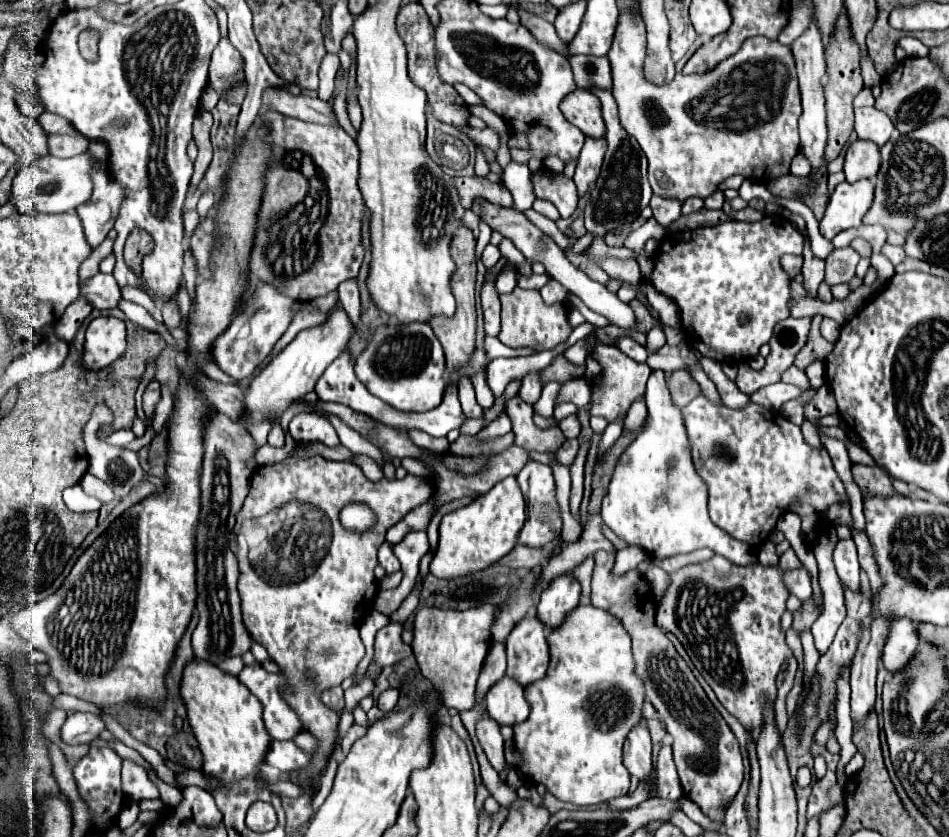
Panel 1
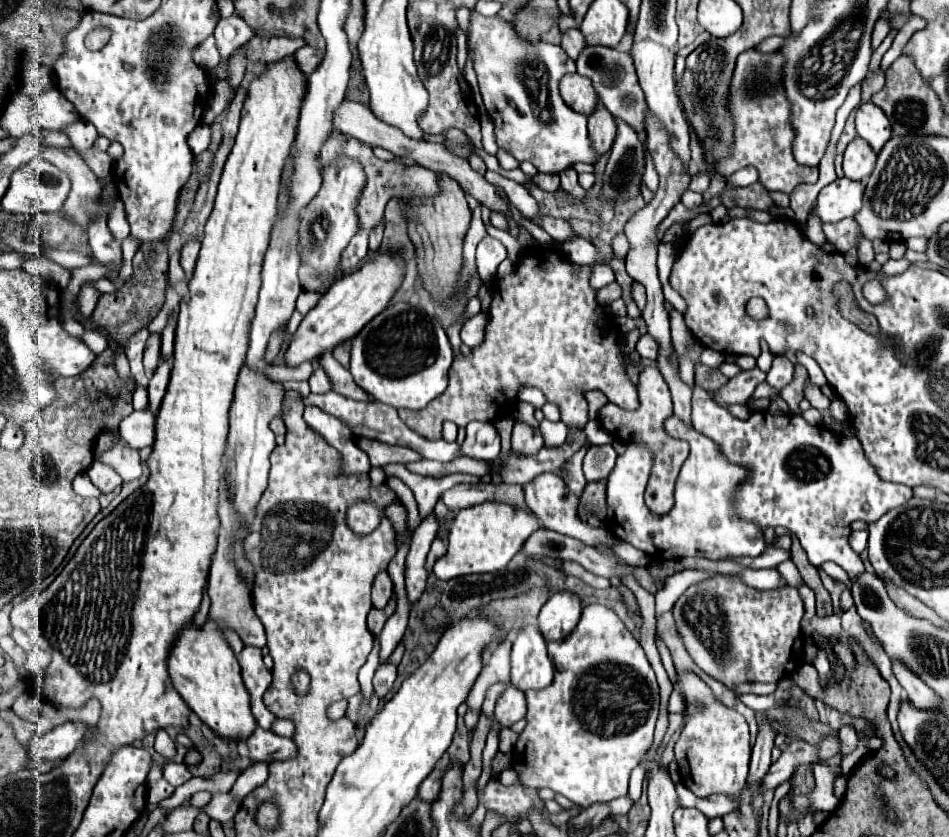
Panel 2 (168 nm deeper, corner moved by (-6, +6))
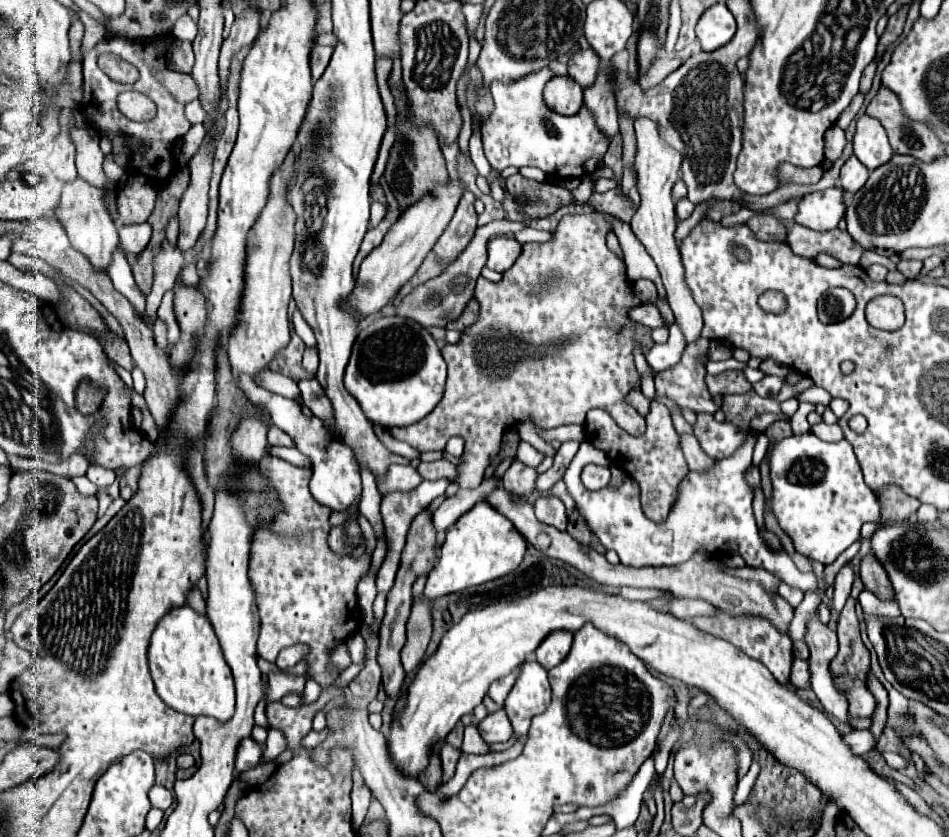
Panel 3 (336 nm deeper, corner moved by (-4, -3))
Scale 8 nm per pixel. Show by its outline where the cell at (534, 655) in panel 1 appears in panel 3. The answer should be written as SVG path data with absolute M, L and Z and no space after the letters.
M536 660L524 662L520 678L504 702L504 710L518 736L526 734L530 720L550 706L550 696L548 672Z

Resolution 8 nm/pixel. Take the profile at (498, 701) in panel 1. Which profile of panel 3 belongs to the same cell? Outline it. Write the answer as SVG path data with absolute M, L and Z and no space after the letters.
M498 710L494 714L488 714L478 726L480 736L488 742L488 744L496 744L496 742L506 742L512 736L512 724L508 720L508 716L504 714L504 710Z

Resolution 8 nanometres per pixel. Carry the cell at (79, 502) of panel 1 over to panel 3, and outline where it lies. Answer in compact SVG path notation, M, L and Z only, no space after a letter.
M86 476L72 478L72 482L76 484L76 488L78 488L80 494L84 494L84 496L94 496L94 494L96 494L96 486L94 486Z

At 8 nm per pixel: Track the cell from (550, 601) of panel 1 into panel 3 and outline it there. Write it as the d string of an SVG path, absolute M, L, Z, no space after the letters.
M556 630L542 640L542 644L536 648L534 654L540 666L550 670L552 666L558 666L568 656L570 646L572 646L572 634L566 630Z

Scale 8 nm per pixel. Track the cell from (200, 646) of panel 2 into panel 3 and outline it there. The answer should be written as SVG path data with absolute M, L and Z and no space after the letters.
M188 604L174 608L160 618L150 638L148 666L156 692L174 710L190 716L204 714L222 722L234 714L232 670L222 656L212 624Z

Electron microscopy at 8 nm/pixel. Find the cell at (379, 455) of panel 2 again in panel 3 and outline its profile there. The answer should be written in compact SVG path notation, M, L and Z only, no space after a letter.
M436 460L436 462L420 462L418 472L424 480L438 480L438 478L446 478L446 480L456 480L456 464L448 462L448 460Z

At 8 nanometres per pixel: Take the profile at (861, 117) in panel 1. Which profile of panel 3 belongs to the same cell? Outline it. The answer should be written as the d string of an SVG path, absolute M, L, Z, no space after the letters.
M866 114L858 118L854 134L854 156L872 172L878 166L890 162L892 148L888 144L886 130L874 118Z

